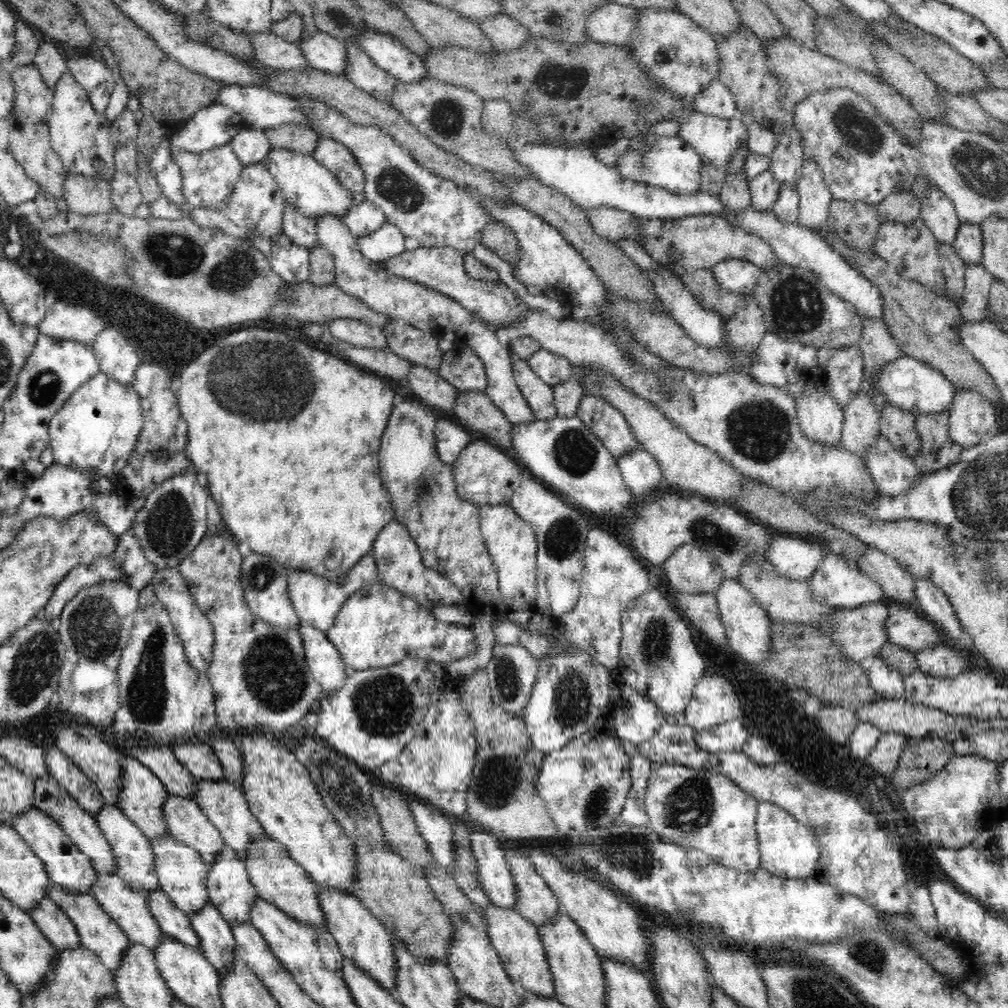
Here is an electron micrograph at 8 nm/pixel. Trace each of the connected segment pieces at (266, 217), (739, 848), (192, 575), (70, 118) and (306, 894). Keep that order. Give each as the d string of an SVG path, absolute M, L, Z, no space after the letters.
M261 162L250 163L243 166L241 175L236 179L234 190L230 194L230 198L228 198L228 204L222 210L212 210L211 208L202 207L192 208L189 217L200 226L220 229L222 232L239 239L249 240L249 235L255 234L271 241L283 232L283 208L285 204L285 196L279 190L274 175Z
M652 763L645 806L649 827L664 843L694 848L728 868L755 872L760 867L756 818L758 802L728 776L714 771L694 771L678 764Z
M217 534L211 538L204 536L192 554L183 558L178 568L190 589L194 603L206 613L215 634L213 657L205 673L214 691L218 731L232 739L238 735L254 733L282 739L315 709L324 696L323 690L312 676L305 659L300 628L286 629L264 622L248 609L244 589L240 586L243 558L238 552L238 543L234 538L230 540Z
M68 70L60 77L56 90L53 91L48 124L51 145L62 159L66 170L86 178L111 180L116 172L116 165L114 145L109 139L110 124L104 114L100 116L100 113L92 108L88 93Z
M270 839L254 840L243 858L250 882L256 887L258 897L274 904L286 915L306 924L325 926L324 911L320 905L318 885L312 882L304 868L290 857L288 849Z

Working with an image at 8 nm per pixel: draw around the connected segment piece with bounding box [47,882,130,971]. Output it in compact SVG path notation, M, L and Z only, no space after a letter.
M50 882L47 886L48 899L56 903L77 928L79 937L82 939L82 946L90 949L98 955L100 962L104 963L110 970L115 971L121 963L121 956L130 944L129 938L124 931L110 918L106 912L100 907L96 897L90 894L73 894L68 892L64 887L55 885Z

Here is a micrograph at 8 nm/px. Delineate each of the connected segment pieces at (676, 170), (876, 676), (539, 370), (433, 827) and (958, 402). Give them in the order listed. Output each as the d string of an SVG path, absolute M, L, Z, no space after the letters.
M678 134L672 138L656 137L650 150L641 156L638 151L628 148L622 160L615 165L620 175L653 187L665 188L672 194L696 194L700 191L702 161L700 155Z
M875 656L874 662L867 670L870 686L883 693L886 701L899 701L905 696L904 675L896 668L892 668L881 656Z
M544 348L534 352L527 362L529 367L549 385L560 384L571 376L572 364L565 357L554 355Z
M412 798L407 804L414 817L418 833L428 843L433 858L450 872L455 861L452 819Z
M955 388L949 412L949 438L966 450L996 426L998 412L979 392Z

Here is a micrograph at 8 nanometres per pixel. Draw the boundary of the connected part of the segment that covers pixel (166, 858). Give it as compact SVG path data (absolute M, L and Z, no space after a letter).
M171 835L162 836L160 840L151 840L151 842L161 890L187 916L194 914L194 912L200 912L210 902L207 892L208 867L202 860L201 854L197 850L177 842Z

